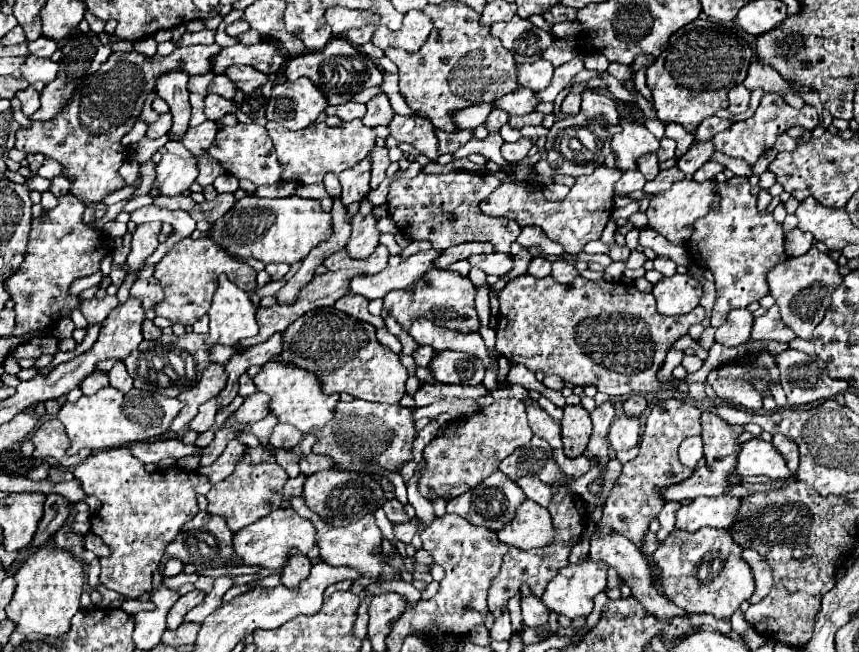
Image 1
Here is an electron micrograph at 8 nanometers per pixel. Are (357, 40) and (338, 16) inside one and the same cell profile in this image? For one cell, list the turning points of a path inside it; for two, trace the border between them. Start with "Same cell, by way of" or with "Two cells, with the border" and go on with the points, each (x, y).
Two cells, with the border (344, 36), (344, 34), (347, 31), (350, 31), (351, 29), (366, 27), (370, 24), (376, 26)

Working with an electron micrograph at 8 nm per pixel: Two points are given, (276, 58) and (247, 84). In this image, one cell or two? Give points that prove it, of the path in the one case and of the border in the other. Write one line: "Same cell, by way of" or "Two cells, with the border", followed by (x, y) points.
Two cells, with the border (225, 74), (225, 71), (228, 71), (229, 67), (239, 65), (251, 66), (254, 67), (256, 70), (262, 71), (263, 73), (270, 74)

